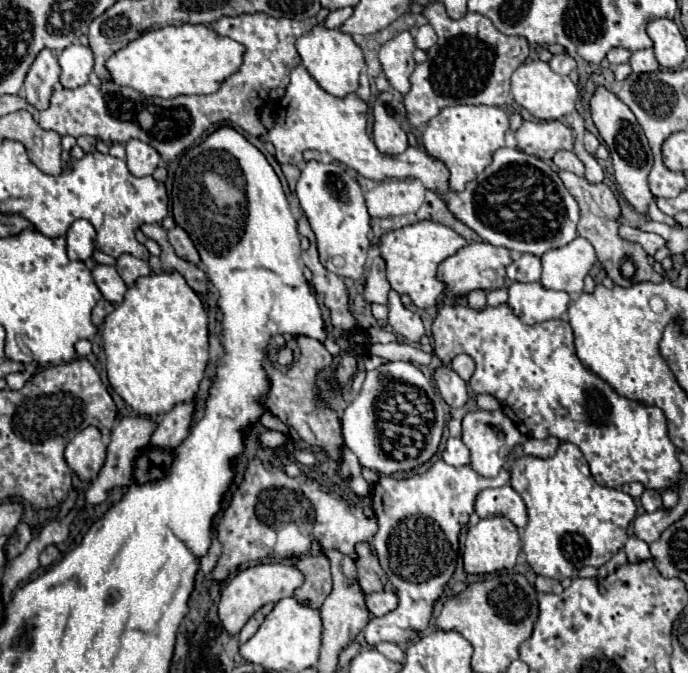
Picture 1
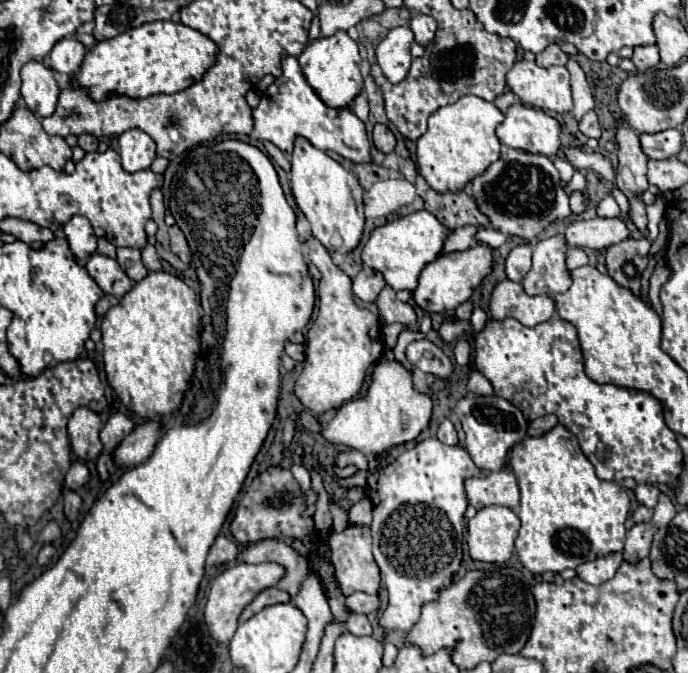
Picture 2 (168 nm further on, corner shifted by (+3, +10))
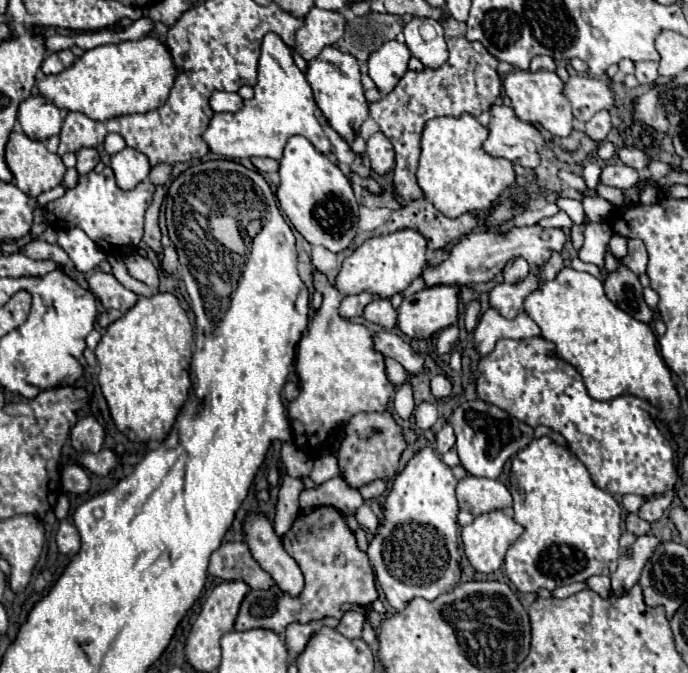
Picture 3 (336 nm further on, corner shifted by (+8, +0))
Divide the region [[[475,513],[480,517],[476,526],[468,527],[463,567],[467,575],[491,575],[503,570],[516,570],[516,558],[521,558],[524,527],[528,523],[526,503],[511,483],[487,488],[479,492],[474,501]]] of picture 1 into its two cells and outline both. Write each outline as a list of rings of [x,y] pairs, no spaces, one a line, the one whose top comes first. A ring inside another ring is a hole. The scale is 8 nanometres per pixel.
[[[511,483],[504,486],[487,488],[479,492],[474,501],[475,513],[480,519],[504,516],[514,523],[519,533],[523,533],[528,523],[526,503]]]
[[[493,516],[481,519],[476,526],[468,527],[463,567],[467,575],[491,575],[503,570],[516,570],[516,558],[521,558],[521,533],[514,523],[504,516]]]

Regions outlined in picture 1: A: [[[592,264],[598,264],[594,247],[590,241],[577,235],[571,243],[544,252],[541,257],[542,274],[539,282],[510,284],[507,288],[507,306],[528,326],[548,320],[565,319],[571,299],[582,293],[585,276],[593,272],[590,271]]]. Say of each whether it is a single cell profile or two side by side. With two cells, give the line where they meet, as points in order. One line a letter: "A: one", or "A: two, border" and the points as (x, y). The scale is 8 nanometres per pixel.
A: two, border (539, 283), (551, 289), (566, 291), (572, 297)

